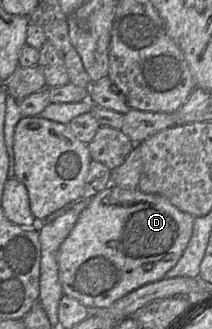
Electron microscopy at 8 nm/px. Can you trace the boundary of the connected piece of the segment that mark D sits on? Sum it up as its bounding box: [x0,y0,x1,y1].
[57,185,194,310]

